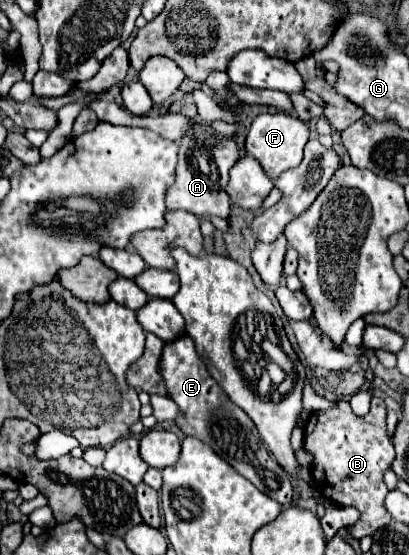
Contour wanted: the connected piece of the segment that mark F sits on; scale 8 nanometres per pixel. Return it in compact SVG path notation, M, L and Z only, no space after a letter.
M286 112L260 114L260 116L254 118L254 122L248 130L246 152L252 154L260 162L260 166L264 168L264 172L270 180L276 180L284 170L294 168L302 162L302 150L308 142L308 136L310 136L308 124L302 122L294 114L286 114Z

